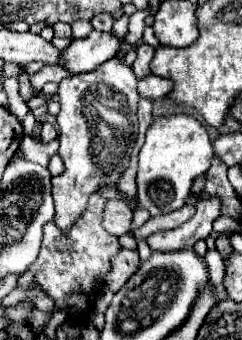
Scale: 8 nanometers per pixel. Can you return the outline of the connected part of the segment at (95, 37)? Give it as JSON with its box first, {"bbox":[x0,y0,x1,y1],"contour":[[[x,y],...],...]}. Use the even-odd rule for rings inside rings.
{"bbox":[58,32,120,74],"contour":[[[90,32],[88,38],[72,40],[66,50],[62,50],[58,66],[70,74],[86,74],[98,68],[104,60],[118,54],[120,42],[110,32]]]}

